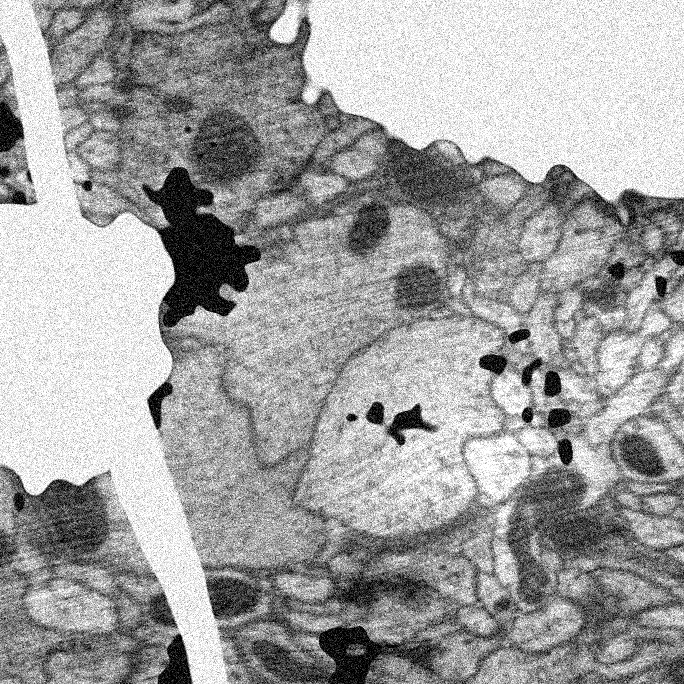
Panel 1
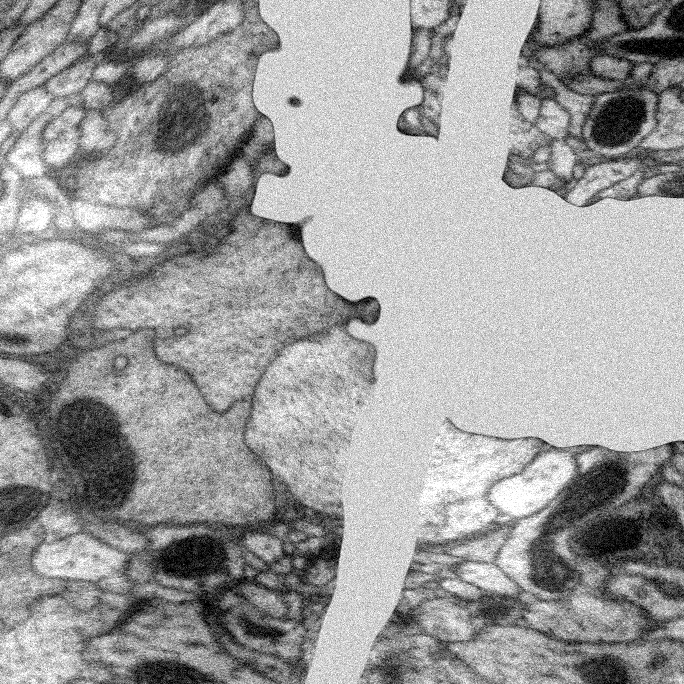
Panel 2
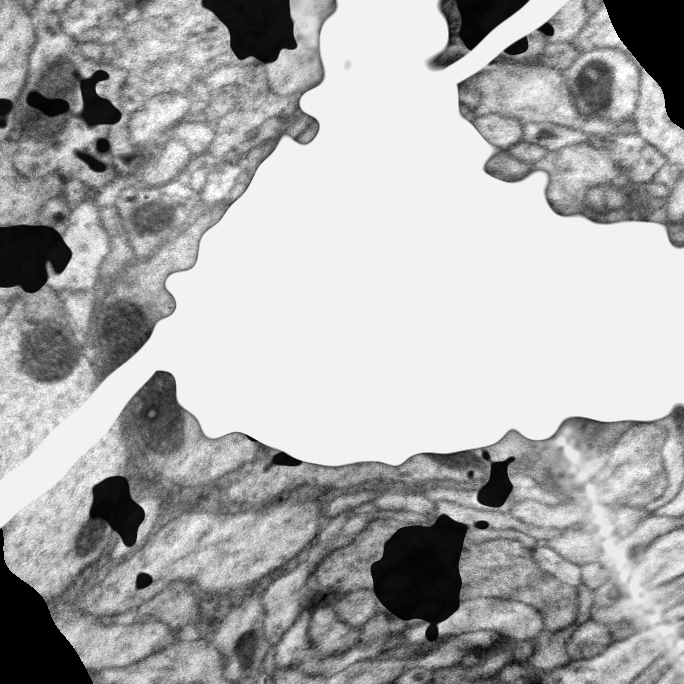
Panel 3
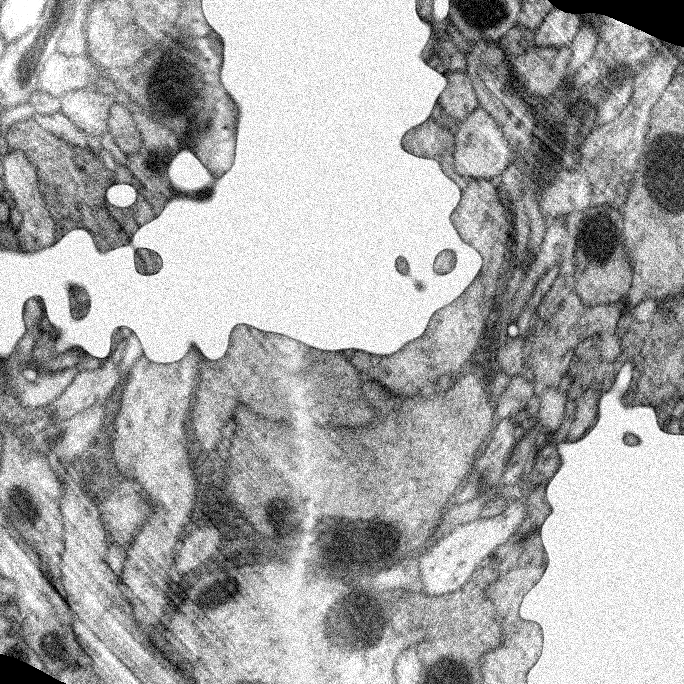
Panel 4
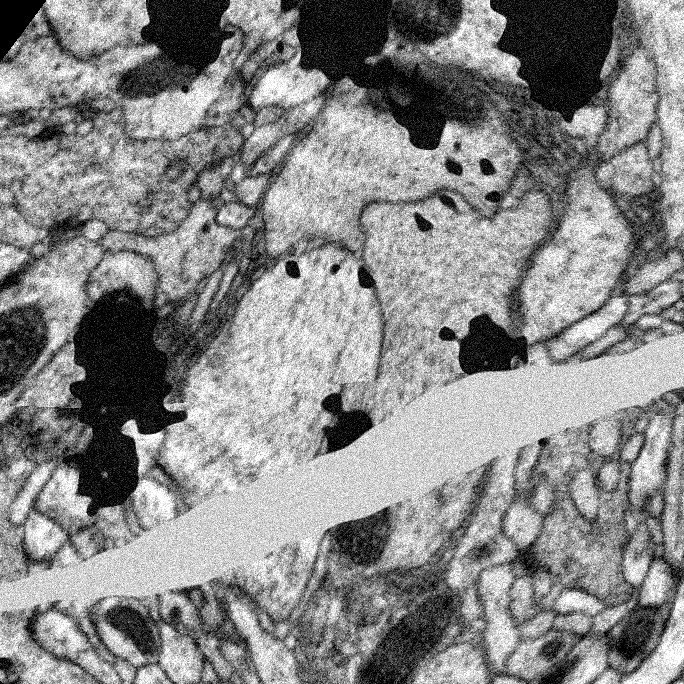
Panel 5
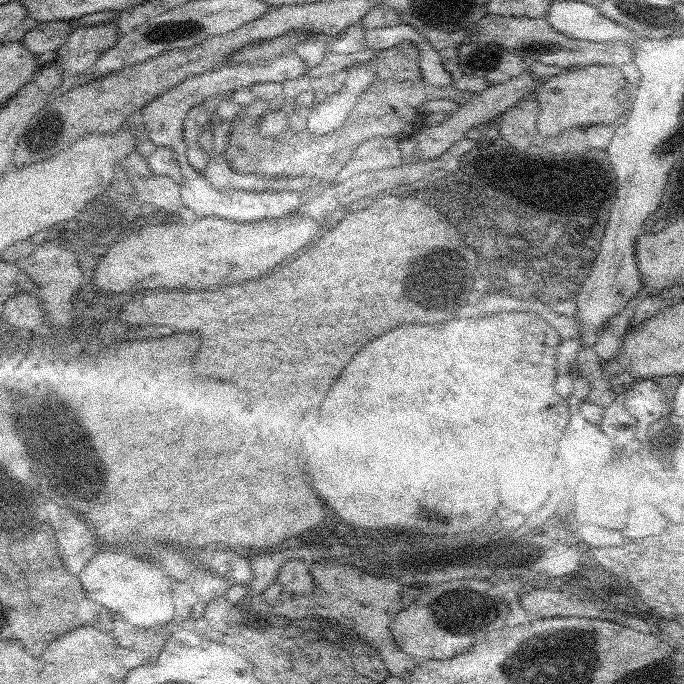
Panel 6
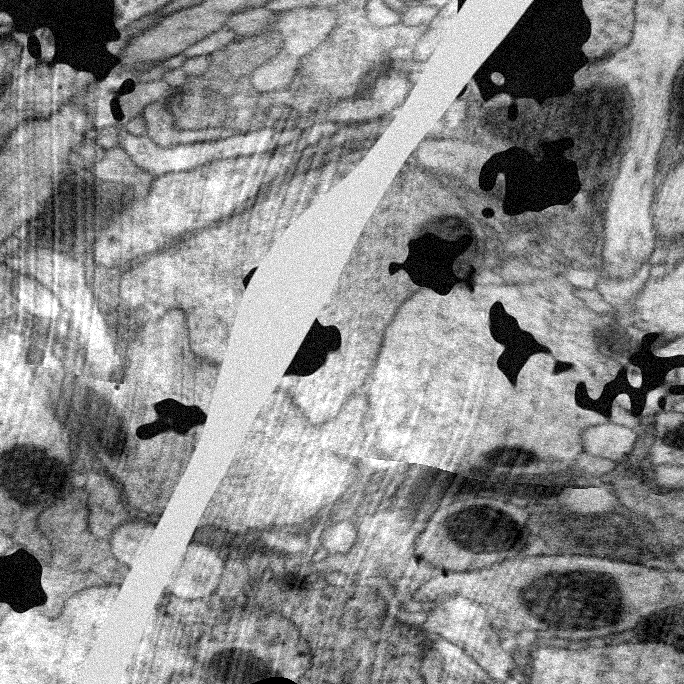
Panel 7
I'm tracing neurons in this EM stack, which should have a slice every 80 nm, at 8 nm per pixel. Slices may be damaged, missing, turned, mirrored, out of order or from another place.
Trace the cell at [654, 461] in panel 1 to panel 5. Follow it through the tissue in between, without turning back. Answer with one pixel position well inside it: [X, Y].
[125, 625]

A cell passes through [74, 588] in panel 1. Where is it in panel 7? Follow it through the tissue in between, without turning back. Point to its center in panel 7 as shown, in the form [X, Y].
[193, 572]

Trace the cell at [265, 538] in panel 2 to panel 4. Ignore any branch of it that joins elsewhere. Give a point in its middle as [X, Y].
[516, 396]

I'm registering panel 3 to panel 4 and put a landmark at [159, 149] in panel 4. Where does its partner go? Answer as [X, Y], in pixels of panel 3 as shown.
[518, 489]

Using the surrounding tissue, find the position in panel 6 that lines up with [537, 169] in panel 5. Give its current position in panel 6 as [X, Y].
[105, 324]

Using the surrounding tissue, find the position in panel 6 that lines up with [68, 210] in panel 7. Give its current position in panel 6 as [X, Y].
[98, 222]

